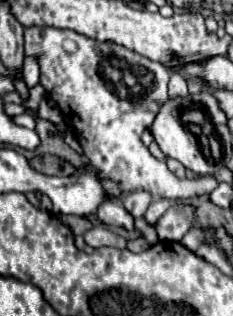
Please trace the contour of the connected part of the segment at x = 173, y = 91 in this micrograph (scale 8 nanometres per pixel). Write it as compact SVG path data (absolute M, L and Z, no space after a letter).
M172 73L168 83L168 94L169 97L174 99L174 97L186 97L188 95L188 89L186 89L186 81L182 75L178 73Z

